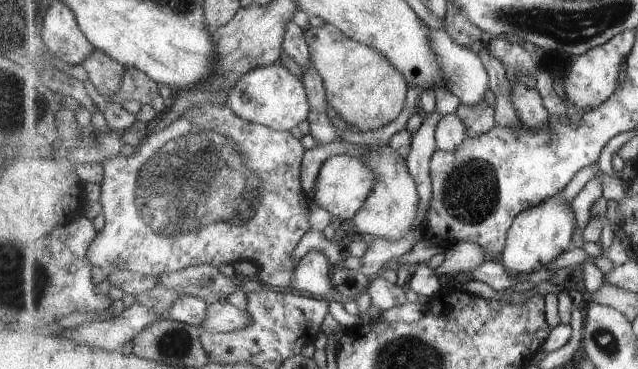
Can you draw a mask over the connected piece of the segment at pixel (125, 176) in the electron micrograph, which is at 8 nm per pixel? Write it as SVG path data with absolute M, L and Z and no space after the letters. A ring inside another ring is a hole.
M199 102L199 103L198 103L198 104L195 104L195 105L194 105L194 106L193 106L193 108L190 108L190 109L189 109L189 110L187 110L187 111L186 111L186 112L185 112L185 113L184 113L184 114L183 114L183 115L182 115L182 116L181 116L181 117L180 117L180 118L179 118L179 119L178 119L178 120L177 120L177 121L176 121L176 122L173 122L173 123L172 123L172 124L171 124L171 125L168 125L168 126L167 126L167 127L166 127L166 128L155 128L155 129L152 129L152 131L150 131L150 132L147 132L147 136L146 136L146 137L145 137L145 139L144 139L144 142L143 142L143 143L142 143L142 144L140 144L140 145L138 145L138 147L137 147L137 149L136 149L136 151L135 151L135 152L134 152L134 153L133 153L133 154L132 154L132 155L131 155L131 156L130 156L130 157L122 157L122 155L120 155L120 156L114 156L114 157L113 157L113 158L108 158L108 159L107 159L107 160L105 160L105 161L104 161L104 162L103 162L103 163L102 163L102 165L103 165L103 167L104 167L104 170L105 170L105 179L104 179L104 180L103 180L103 183L102 183L102 184L101 184L101 197L100 197L100 199L99 199L99 202L100 202L100 203L101 203L101 205L102 205L102 210L101 210L101 213L102 213L102 214L103 214L103 216L104 216L104 217L105 217L105 226L104 226L104 227L103 227L103 229L102 229L102 231L100 231L100 233L99 233L99 235L98 235L98 236L97 236L97 237L96 237L96 240L95 240L95 243L92 243L92 246L91 246L91 247L90 247L90 250L89 250L89 261L90 261L90 263L91 263L91 265L92 265L92 266L93 266L93 265L94 265L94 267L100 267L100 269L102 269L102 270L103 270L103 271L105 271L105 270L106 270L106 271L107 271L107 272L110 272L110 273L111 273L111 272L114 272L114 271L115 271L115 270L116 270L116 269L126 269L126 270L131 270L131 271L132 271L132 272L137 272L137 273L140 273L140 274L143 274L143 275L148 275L148 276L152 276L152 275L154 275L154 276L162 276L162 275L163 275L163 274L168 274L168 273L171 273L171 272L178 272L178 271L179 271L179 270L182 270L182 269L185 269L185 268L188 268L188 267L191 267L191 266L202 266L202 265L212 265L212 266L215 266L215 267L219 267L219 266L220 266L220 265L231 265L231 266L232 266L232 265L234 265L234 263L240 263L240 262L246 262L246 261L248 261L248 262L250 262L250 263L251 263L251 264L253 264L253 265L256 265L256 266L258 266L258 267L259 267L259 269L260 269L260 270L261 270L261 272L260 272L260 273L259 273L259 275L258 275L258 280L259 280L259 281L260 281L260 283L262 283L262 284L264 284L264 283L267 283L267 284L270 284L270 285L272 285L272 286L278 286L278 287L282 287L282 289L284 289L284 288L290 288L290 287L291 287L291 286L292 286L292 285L293 285L293 282L294 282L294 279L295 279L295 270L296 270L296 267L297 267L297 266L298 266L298 265L299 265L299 261L296 261L296 259L294 259L294 251L296 251L296 247L298 247L298 243L300 243L300 241L302 241L302 239L304 239L304 235L306 235L306 233L309 233L309 231L310 231L310 229L312 229L312 223L310 223L310 215L311 215L311 214L312 214L312 204L311 204L311 202L310 202L310 199L309 199L309 198L308 198L308 197L307 197L307 196L306 196L306 193L304 193L304 191L303 191L303 190L302 190L302 181L300 181L300 175L302 175L302 156L303 156L303 155L306 155L306 147L304 147L304 145L302 145L302 141L301 141L301 140L300 140L300 139L296 139L296 137L294 137L294 135L292 135L292 133L290 133L290 131L283 131L283 130L274 130L274 129L271 129L271 128L270 128L270 127L268 127L268 126L264 126L264 125L261 125L261 124L256 124L256 123L253 123L253 122L248 122L248 121L245 121L245 119L244 119L244 118L242 118L242 117L239 117L239 116L238 116L238 115L237 115L237 114L236 114L236 113L234 113L234 111L233 111L233 110L232 110L232 109L231 109L231 108L230 108L230 107L229 107L229 105L228 105L228 104L216 104L216 103L215 103L215 102L202 102L202 103L200 103L200 102ZM302 193L304 193L304 195L305 195L305 198L306 198L306 202L307 202L307 205L308 205L308 206L311 206L311 211L308 211L308 209L306 209L306 207L304 207L304 205L302 205Z

